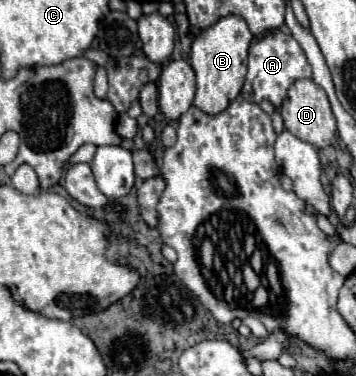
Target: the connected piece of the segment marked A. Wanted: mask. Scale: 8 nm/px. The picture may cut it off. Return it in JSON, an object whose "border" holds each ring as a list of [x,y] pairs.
{"border":[[[274,30],[250,46],[250,50],[248,50],[248,74],[246,74],[246,82],[242,88],[242,96],[246,100],[254,100],[254,102],[270,100],[274,104],[276,112],[272,116],[274,118],[272,122],[276,134],[280,134],[284,130],[283,119],[278,108],[281,108],[286,90],[300,78],[312,78],[312,68],[306,60],[306,54],[300,48],[300,44],[290,36],[290,32]]]}

